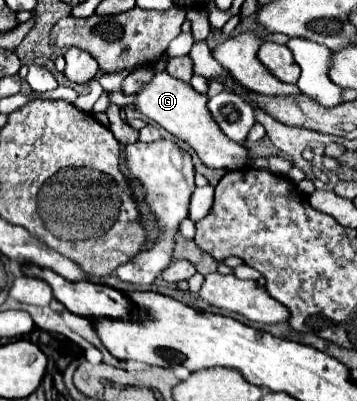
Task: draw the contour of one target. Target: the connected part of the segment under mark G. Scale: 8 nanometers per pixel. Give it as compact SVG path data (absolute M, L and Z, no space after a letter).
M162 71L162 73L154 73L154 77L140 87L140 91L136 93L134 105L148 119L156 121L160 127L164 127L166 131L170 131L178 139L186 141L198 153L198 157L202 159L204 165L214 167L214 169L218 169L218 167L226 167L226 169L244 167L248 163L246 149L236 141L228 141L228 137L224 137L224 133L220 133L216 121L212 121L206 101L208 101L208 97L204 93L198 93L192 85L188 85L180 79L174 79L168 71Z

